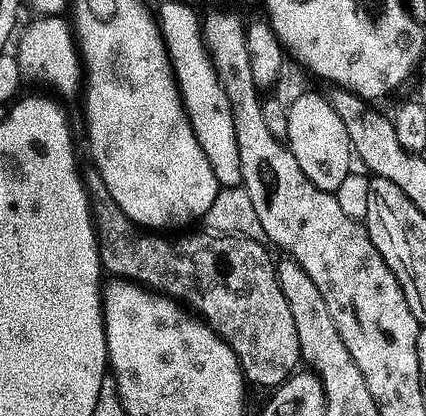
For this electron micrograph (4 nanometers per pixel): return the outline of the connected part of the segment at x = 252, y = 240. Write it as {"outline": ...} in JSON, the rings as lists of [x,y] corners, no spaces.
{"outline":[[[99,172],[87,175],[86,185],[94,195],[100,265],[112,273],[113,279],[147,286],[155,293],[186,304],[236,353],[251,385],[253,382],[256,386],[279,388],[301,369],[294,312],[290,312],[290,304],[280,287],[277,263],[272,263],[269,247],[263,241],[252,236],[215,238],[212,234],[196,234],[175,246],[164,239],[167,237],[149,236],[137,229],[122,208],[118,208]]]}

